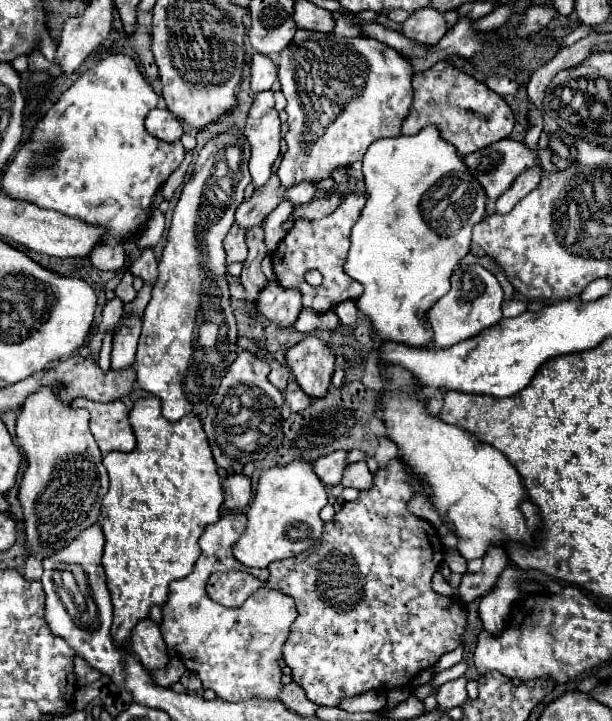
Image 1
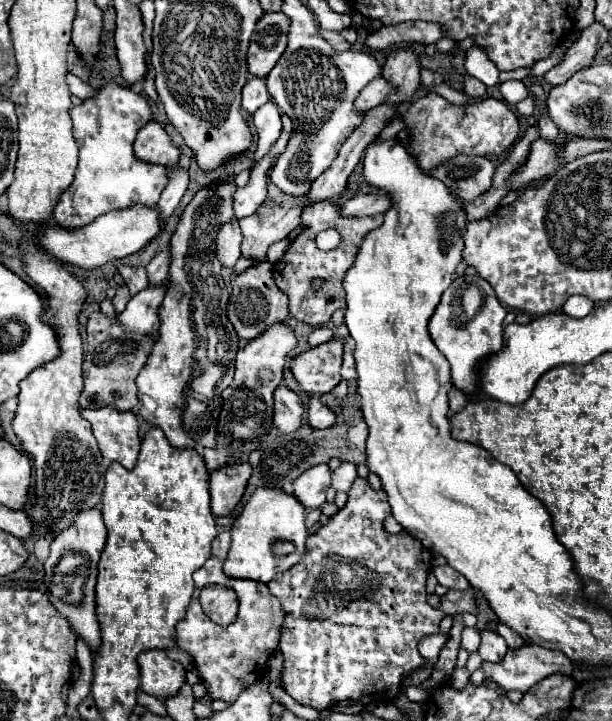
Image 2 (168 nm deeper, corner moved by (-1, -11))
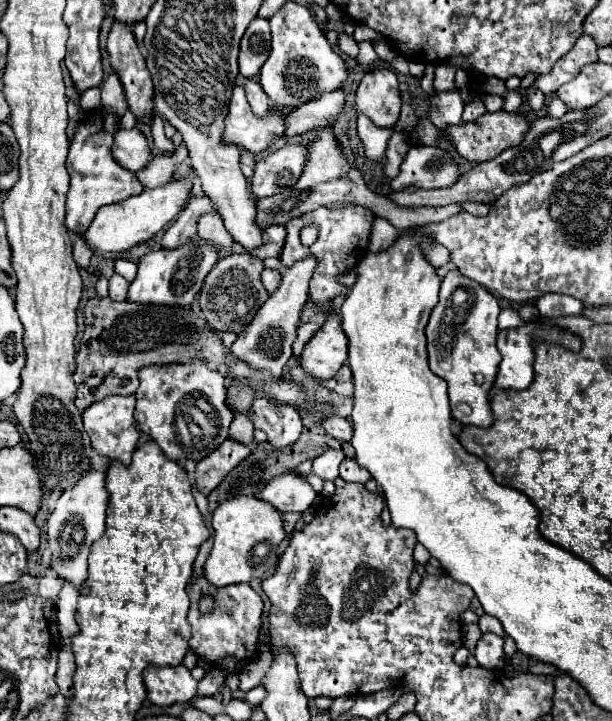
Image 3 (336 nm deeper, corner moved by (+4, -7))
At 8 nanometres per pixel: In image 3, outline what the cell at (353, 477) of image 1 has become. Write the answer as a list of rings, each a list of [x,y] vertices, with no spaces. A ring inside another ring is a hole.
[[[327,450],[313,460],[313,472],[321,480],[337,480],[339,478],[339,464],[341,464],[343,458],[345,458],[343,452]]]

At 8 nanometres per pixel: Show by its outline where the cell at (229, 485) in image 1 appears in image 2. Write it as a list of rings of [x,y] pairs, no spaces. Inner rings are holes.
[[[250,462],[226,464],[210,472],[210,506],[216,516],[230,516],[234,506],[240,502],[246,482],[250,478]]]

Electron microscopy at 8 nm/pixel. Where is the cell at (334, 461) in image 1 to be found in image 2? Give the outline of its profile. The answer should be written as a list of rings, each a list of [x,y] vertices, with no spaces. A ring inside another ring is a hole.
[[[318,464],[308,468],[292,484],[292,496],[306,508],[318,508],[326,502],[326,488],[330,486],[330,468]]]

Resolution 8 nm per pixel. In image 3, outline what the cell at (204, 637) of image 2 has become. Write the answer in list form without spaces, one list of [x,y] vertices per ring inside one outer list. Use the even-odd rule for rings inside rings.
[[[203,576],[195,578],[189,584],[187,592],[191,600],[191,608],[187,616],[187,622],[191,624],[191,640],[189,640],[191,652],[207,658],[211,664],[221,662],[223,658],[235,658],[239,664],[253,662],[259,652],[259,630],[261,630],[261,612],[263,612],[261,596],[248,583],[216,588]],[[201,594],[210,595],[215,600],[213,612],[207,616],[201,614],[197,608]]]

